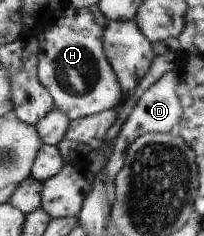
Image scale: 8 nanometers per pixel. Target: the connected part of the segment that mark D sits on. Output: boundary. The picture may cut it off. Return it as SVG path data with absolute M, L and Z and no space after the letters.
M177 70L168 72L155 83L145 94L140 98L134 108L133 113L129 116L124 124L120 135L117 137L117 142L112 150L112 156L109 158L106 166L108 171L108 184L114 191L116 189L116 181L118 175L123 171L127 165L129 150L133 144L140 138L150 133L164 133L168 134L182 122L182 99L180 98L180 75Z

